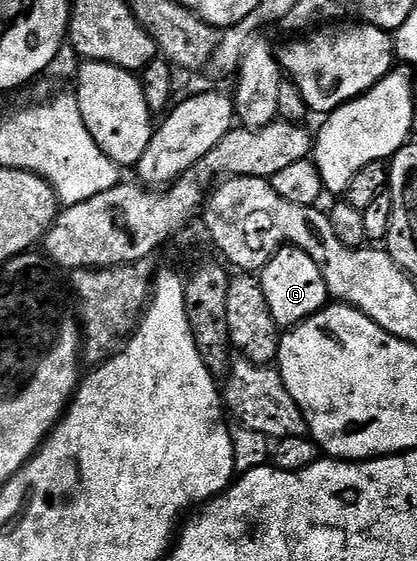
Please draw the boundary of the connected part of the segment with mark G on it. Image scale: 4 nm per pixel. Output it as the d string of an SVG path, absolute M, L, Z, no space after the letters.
M285 246L276 251L268 265L258 276L262 286L262 294L266 294L266 306L270 306L270 314L277 326L291 330L303 320L308 320L328 307L330 297L328 287L322 278L322 270L301 248Z

